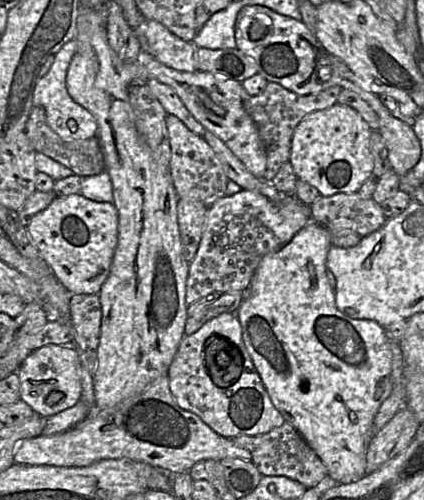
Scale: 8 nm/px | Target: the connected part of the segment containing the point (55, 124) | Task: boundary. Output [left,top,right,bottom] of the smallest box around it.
[33,38,97,139]

